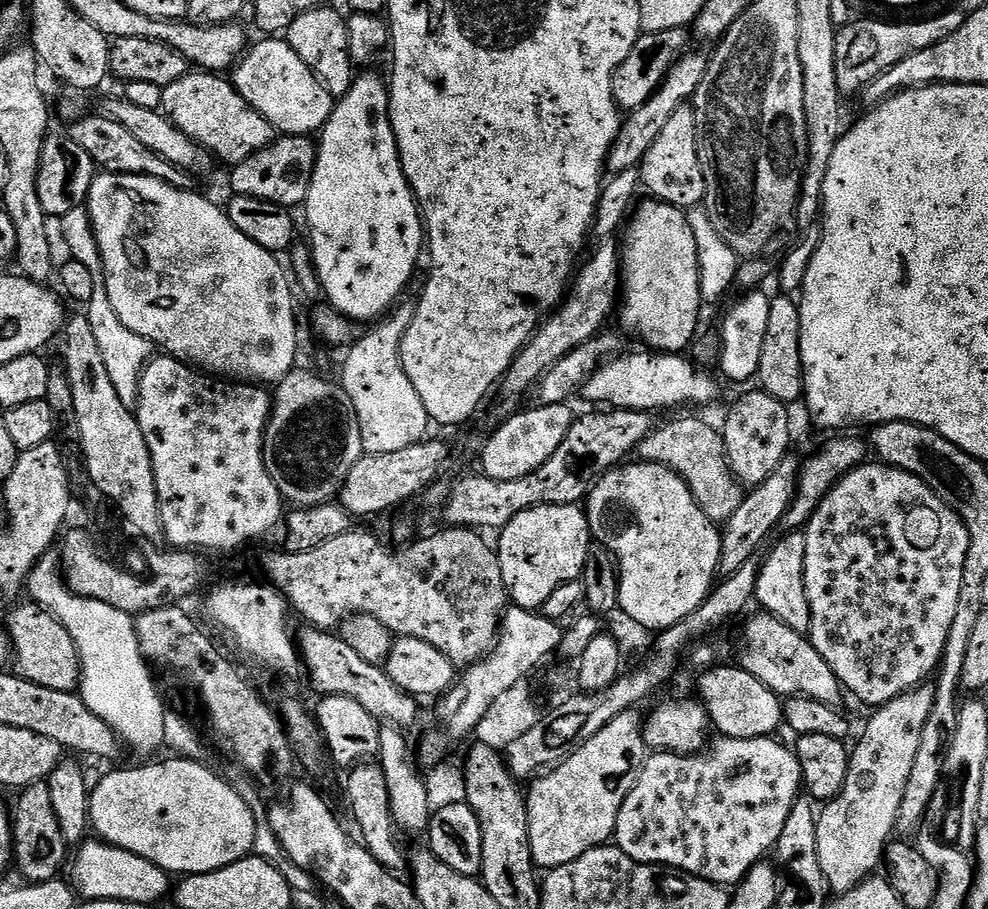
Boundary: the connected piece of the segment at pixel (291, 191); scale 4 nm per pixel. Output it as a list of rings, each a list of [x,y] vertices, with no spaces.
[[[281,135],[273,139],[261,152],[250,154],[250,158],[231,169],[231,191],[250,198],[262,198],[289,210],[295,209],[295,204],[296,207],[303,205],[310,190],[310,178],[314,178],[316,145],[317,141],[312,136]]]

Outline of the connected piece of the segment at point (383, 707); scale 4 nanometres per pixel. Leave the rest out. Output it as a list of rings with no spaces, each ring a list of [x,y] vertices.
[[[311,626],[303,630],[305,632],[298,636],[298,647],[303,667],[312,675],[312,684],[317,688],[317,693],[354,698],[354,702],[359,702],[377,720],[395,724],[401,730],[408,730],[416,720],[417,697],[409,696],[401,688],[394,686],[381,665],[358,658],[358,653],[350,650],[350,646],[346,646],[346,642],[339,635]]]

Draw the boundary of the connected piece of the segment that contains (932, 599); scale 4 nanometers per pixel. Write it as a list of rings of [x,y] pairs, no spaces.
[[[865,462],[860,467],[848,472],[841,478],[834,487],[826,494],[824,501],[818,506],[818,510],[809,518],[806,527],[803,529],[806,538],[806,574],[804,581],[806,582],[806,598],[810,602],[810,626],[807,635],[812,641],[814,650],[818,650],[818,654],[822,654],[822,658],[826,658],[826,666],[830,666],[830,670],[834,670],[834,674],[840,679],[841,685],[845,689],[848,688],[852,692],[857,692],[860,696],[865,696],[872,703],[872,706],[879,706],[890,702],[894,698],[898,698],[904,692],[909,692],[912,688],[919,688],[921,684],[929,679],[928,675],[935,673],[944,659],[944,647],[948,641],[950,630],[954,626],[954,614],[958,614],[958,602],[962,594],[962,586],[964,585],[964,567],[966,566],[966,554],[970,550],[970,534],[966,530],[966,526],[962,522],[962,518],[958,518],[958,514],[954,509],[948,508],[946,502],[942,502],[942,498],[938,498],[938,494],[934,494],[934,490],[930,490],[930,486],[926,486],[926,482],[922,482],[918,478],[914,478],[914,474],[906,474],[897,468],[889,468],[887,464],[879,462]]]

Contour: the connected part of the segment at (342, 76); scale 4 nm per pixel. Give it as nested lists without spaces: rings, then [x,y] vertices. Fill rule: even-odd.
[[[335,7],[306,10],[296,15],[294,22],[286,33],[288,45],[310,66],[310,70],[326,86],[326,90],[339,98],[344,96],[352,85],[354,79],[354,61],[348,52],[348,21],[345,13],[335,12]]]

